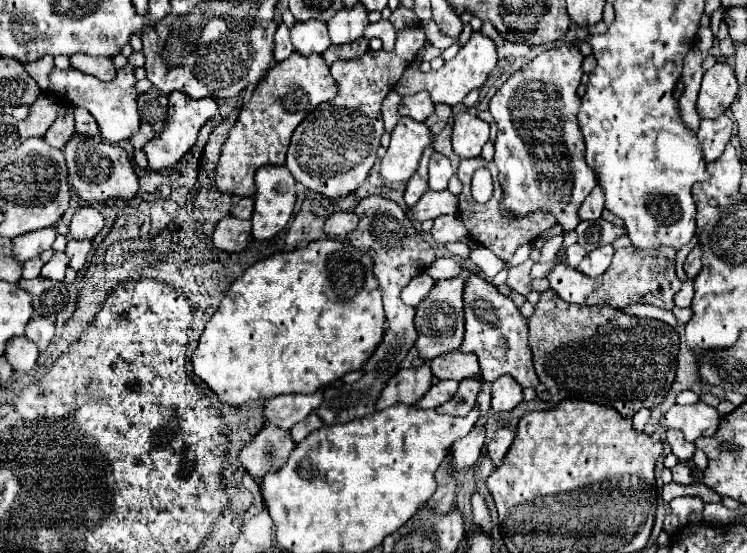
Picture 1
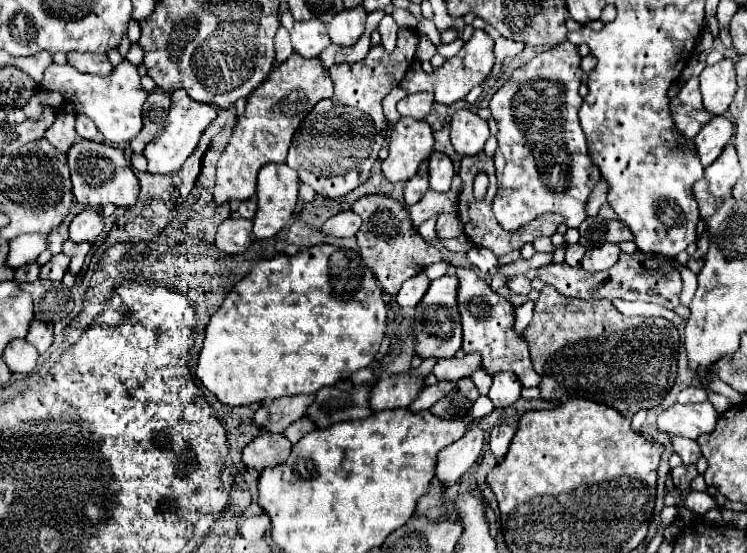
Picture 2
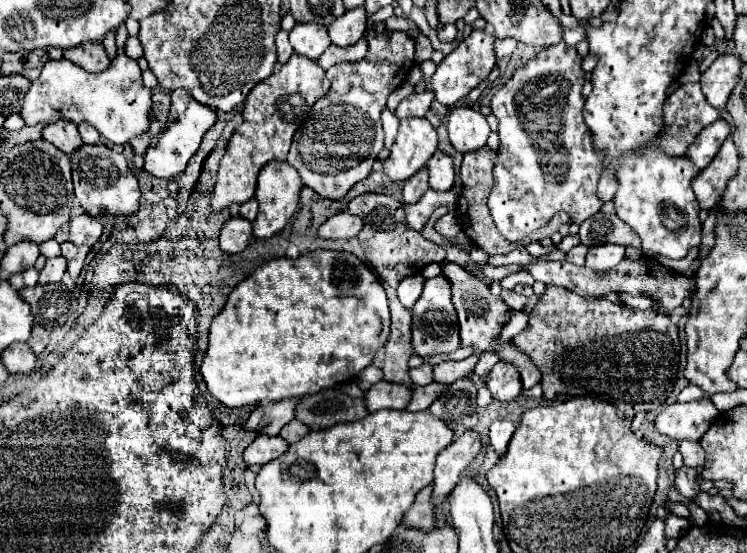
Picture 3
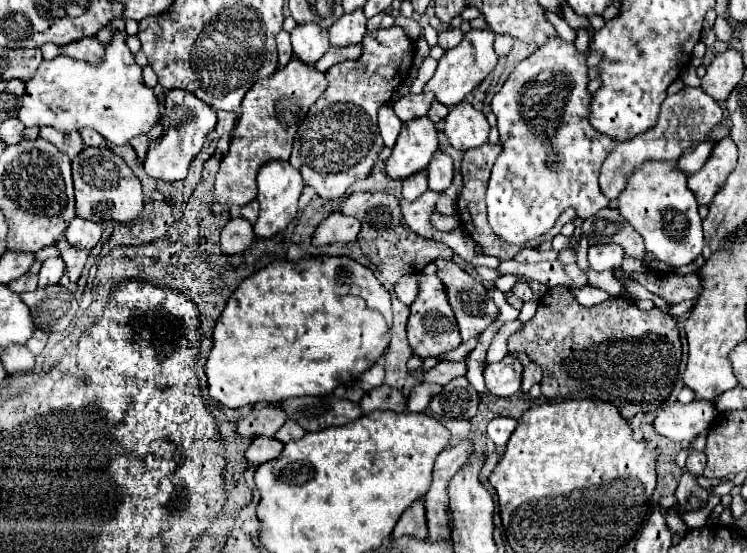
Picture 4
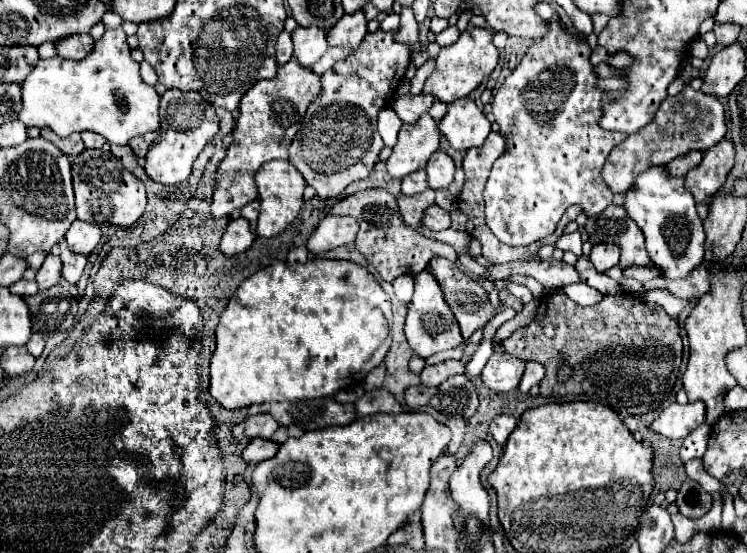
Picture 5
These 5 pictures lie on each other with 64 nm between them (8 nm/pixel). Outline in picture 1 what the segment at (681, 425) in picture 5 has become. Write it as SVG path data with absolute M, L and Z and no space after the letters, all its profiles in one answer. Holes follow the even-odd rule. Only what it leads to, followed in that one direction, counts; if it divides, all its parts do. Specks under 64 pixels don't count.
M696 402L692 406L674 404L662 418L662 426L678 428L684 432L688 442L696 442L700 436L712 436L720 424L720 414L716 408Z

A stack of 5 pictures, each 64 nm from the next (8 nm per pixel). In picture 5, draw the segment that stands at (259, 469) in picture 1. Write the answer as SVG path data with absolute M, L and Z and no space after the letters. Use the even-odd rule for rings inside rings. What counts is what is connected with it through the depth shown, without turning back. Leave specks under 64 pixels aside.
M252 438L250 444L244 448L242 452L242 458L248 462L248 464L258 464L258 462L264 462L264 460L270 460L272 456L276 456L278 452L278 444L272 442L272 440L266 440L266 438Z

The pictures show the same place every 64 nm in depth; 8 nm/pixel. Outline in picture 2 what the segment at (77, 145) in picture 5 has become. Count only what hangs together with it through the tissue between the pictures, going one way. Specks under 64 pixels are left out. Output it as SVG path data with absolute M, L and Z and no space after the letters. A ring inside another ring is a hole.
M58 112L56 122L46 130L46 140L60 152L68 152L68 148L74 144L74 120L76 116L72 116L70 112Z

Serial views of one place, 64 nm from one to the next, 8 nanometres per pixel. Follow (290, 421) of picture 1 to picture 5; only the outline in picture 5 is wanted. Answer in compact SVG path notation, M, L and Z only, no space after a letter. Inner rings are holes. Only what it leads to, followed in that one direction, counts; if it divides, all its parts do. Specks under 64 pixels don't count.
M258 412L254 416L248 416L244 422L236 424L232 434L234 434L234 438L244 438L244 436L246 438L256 438L256 436L270 438L278 430L278 426L280 424L272 416Z

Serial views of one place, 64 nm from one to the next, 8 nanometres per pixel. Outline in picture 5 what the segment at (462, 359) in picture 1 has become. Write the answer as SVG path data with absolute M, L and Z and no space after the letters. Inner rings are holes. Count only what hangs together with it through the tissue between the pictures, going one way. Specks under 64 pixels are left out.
M446 360L434 366L424 366L420 380L424 386L440 386L450 376L464 374L464 362L462 360Z

